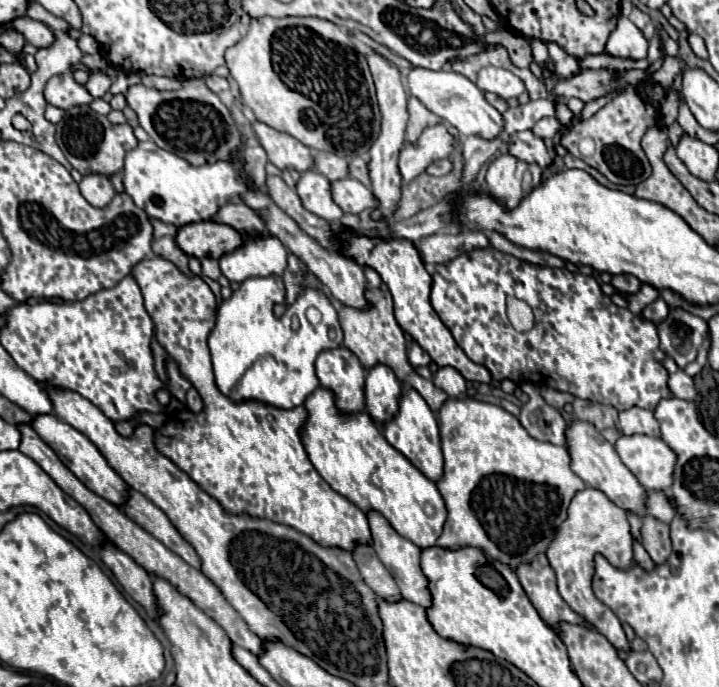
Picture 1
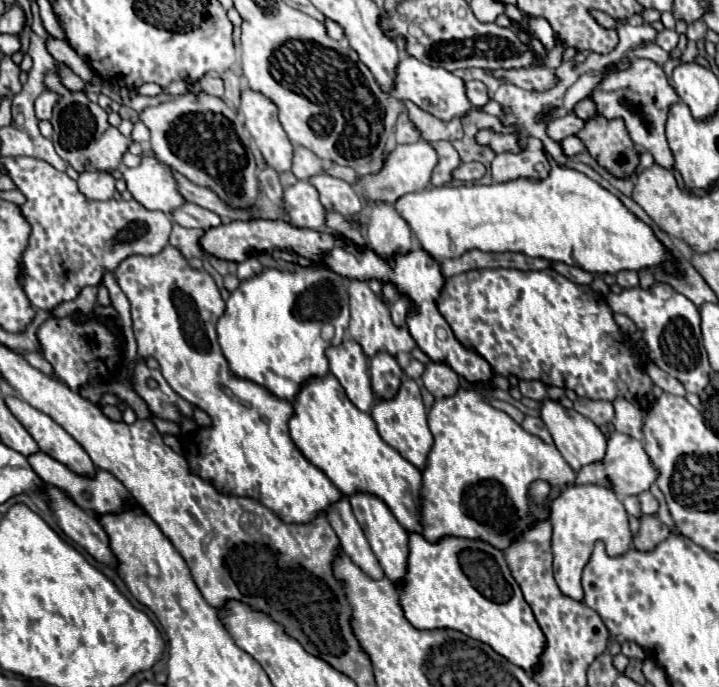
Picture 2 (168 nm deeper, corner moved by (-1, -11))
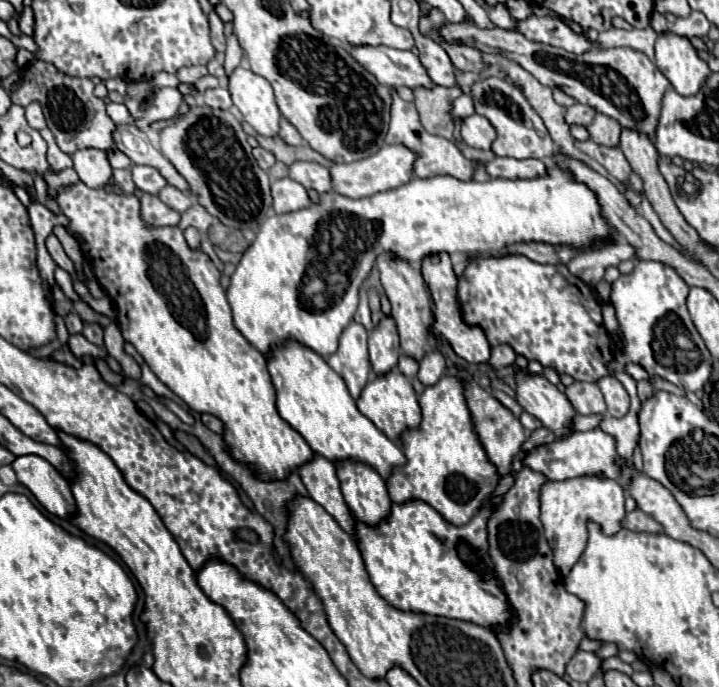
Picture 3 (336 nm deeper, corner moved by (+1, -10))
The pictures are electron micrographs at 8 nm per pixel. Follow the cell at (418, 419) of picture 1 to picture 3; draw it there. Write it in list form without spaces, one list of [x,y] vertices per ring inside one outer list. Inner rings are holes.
[[[393,369],[385,375],[377,375],[373,381],[369,381],[357,399],[357,407],[393,441],[399,441],[399,435],[407,427],[417,427],[421,421],[421,407],[419,407],[417,395],[415,395],[411,383],[403,377],[403,373],[399,369]]]

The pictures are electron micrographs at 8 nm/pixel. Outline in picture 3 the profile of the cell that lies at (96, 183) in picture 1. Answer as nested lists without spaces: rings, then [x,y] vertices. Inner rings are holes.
[[[79,149],[73,155],[73,163],[75,163],[75,171],[79,175],[79,179],[87,185],[87,187],[105,187],[107,181],[111,179],[111,165],[107,161],[107,153],[101,149]]]

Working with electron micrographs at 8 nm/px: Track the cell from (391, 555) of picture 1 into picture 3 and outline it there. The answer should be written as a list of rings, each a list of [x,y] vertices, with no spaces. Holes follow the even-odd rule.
[[[335,463],[335,469],[341,481],[341,493],[357,519],[369,525],[377,525],[381,519],[389,515],[391,499],[385,491],[385,481],[381,479],[381,475],[377,475],[377,471],[373,471],[373,467],[365,467],[365,463]]]

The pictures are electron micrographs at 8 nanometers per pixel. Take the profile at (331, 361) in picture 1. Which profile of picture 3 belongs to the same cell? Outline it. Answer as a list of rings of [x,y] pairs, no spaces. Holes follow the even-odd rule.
[[[351,321],[339,339],[339,349],[327,359],[331,369],[343,377],[353,399],[359,397],[361,389],[369,379],[369,355],[367,355],[367,331],[361,323]]]

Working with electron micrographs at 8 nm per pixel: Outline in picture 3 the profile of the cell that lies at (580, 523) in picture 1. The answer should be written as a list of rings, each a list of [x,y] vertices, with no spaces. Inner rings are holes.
[[[583,475],[581,479],[565,479],[565,481],[545,481],[545,487],[541,487],[541,521],[545,525],[545,537],[553,549],[555,555],[555,567],[561,575],[567,575],[571,567],[581,557],[585,543],[587,543],[587,521],[595,521],[601,525],[605,535],[615,535],[621,529],[621,519],[625,517],[625,505],[623,505],[625,491],[615,479],[597,479],[597,475]]]

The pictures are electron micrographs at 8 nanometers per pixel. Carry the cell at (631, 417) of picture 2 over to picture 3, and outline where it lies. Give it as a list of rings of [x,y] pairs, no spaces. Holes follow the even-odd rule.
[[[605,375],[605,379],[597,381],[599,389],[603,391],[605,403],[607,403],[607,413],[611,417],[623,417],[629,411],[629,395],[621,381],[613,375]]]

